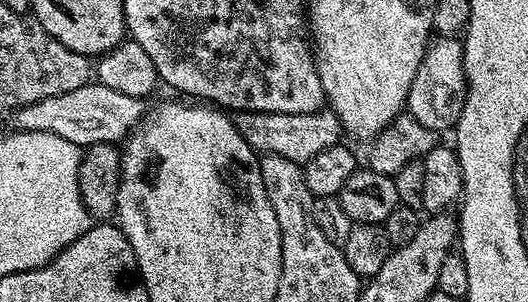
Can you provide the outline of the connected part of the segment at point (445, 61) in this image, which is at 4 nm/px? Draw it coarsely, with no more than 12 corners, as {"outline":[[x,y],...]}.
{"outline":[[436,39],[406,111],[430,132],[454,129],[467,75],[462,39]]}

